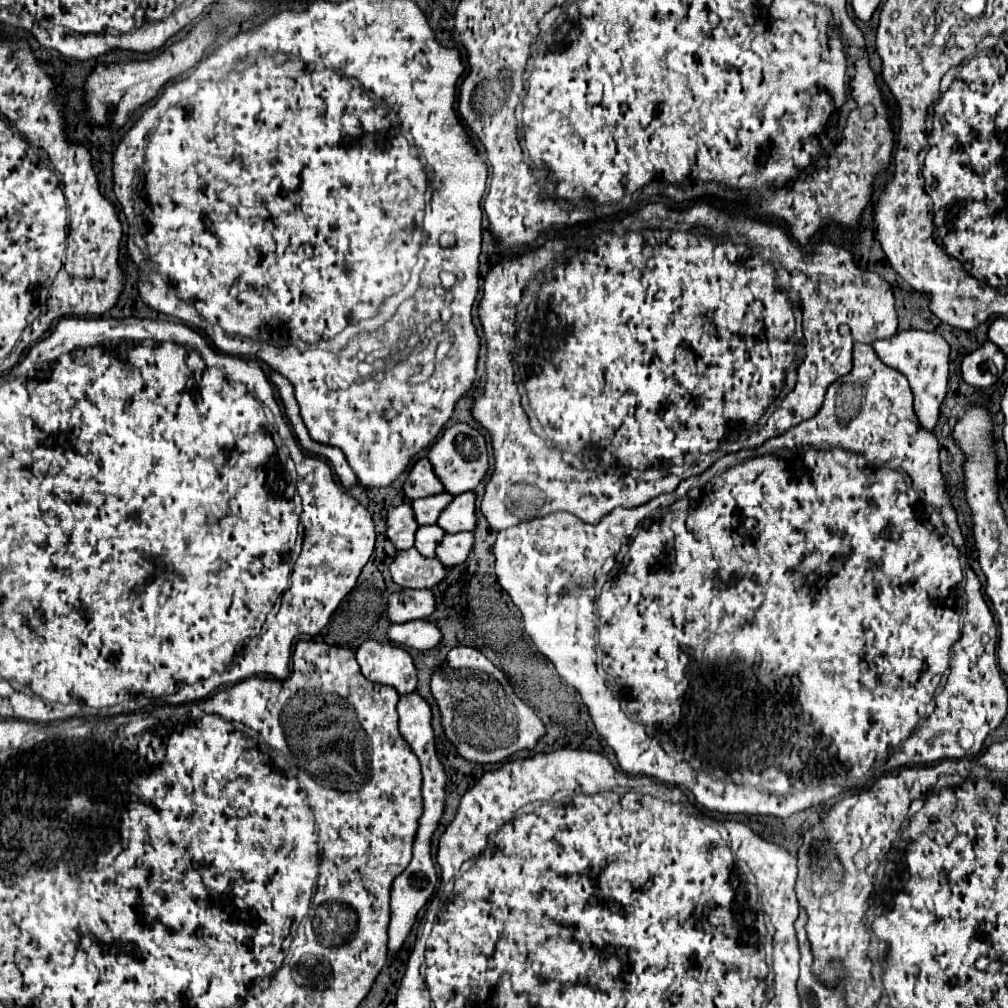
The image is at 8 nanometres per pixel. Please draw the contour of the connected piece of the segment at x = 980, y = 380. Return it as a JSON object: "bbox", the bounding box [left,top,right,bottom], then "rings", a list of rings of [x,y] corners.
{"bbox":[960,340,1006,388],"rings":[[[986,340],[980,348],[964,356],[960,364],[962,378],[970,386],[988,388],[1002,376],[1004,362],[1006,362],[1006,356],[1002,354],[1002,350],[990,340]]]}

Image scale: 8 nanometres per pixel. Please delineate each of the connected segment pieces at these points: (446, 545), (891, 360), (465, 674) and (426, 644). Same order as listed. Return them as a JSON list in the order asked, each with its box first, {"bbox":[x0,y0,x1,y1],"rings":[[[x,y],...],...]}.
[{"bbox":[436,532,474,568],"rings":[[[460,532],[460,534],[446,534],[440,546],[436,548],[436,558],[452,568],[456,564],[462,564],[468,560],[470,552],[474,548],[474,532]]]},{"bbox":[872,330,950,428],"rings":[[[904,330],[894,334],[892,338],[886,340],[876,340],[872,344],[876,354],[888,364],[890,368],[896,368],[902,372],[910,388],[914,392],[914,410],[922,418],[920,424],[926,428],[932,428],[938,424],[938,420],[932,420],[932,416],[938,414],[940,404],[946,396],[946,384],[948,384],[948,356],[950,356],[950,346],[940,334],[934,332],[922,332],[922,330]]]},{"bbox":[430,648,544,762],"rings":[[[452,648],[444,668],[432,674],[430,688],[442,712],[446,738],[470,762],[502,762],[518,750],[534,748],[538,738],[544,736],[542,720],[514,694],[506,676],[478,648]]]},{"bbox":[388,620,442,650],"rings":[[[412,620],[404,624],[392,624],[388,638],[394,644],[402,644],[416,650],[432,650],[442,642],[440,628],[430,620]]]}]

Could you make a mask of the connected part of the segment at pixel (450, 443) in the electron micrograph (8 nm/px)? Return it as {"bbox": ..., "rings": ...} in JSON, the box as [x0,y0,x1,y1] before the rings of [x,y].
{"bbox":[428,424,488,496],"rings":[[[454,424],[430,448],[428,460],[432,462],[436,476],[444,482],[446,492],[450,492],[452,496],[468,492],[468,490],[474,490],[488,474],[486,438],[476,428],[472,428],[470,424]]]}

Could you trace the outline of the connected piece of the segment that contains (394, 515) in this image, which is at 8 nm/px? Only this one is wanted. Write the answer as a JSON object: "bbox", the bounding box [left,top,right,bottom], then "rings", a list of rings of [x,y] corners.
{"bbox":[388,504,418,550],"rings":[[[400,504],[388,512],[388,538],[394,542],[398,550],[408,550],[414,546],[414,534],[418,530],[418,522],[412,514],[410,504]]]}

